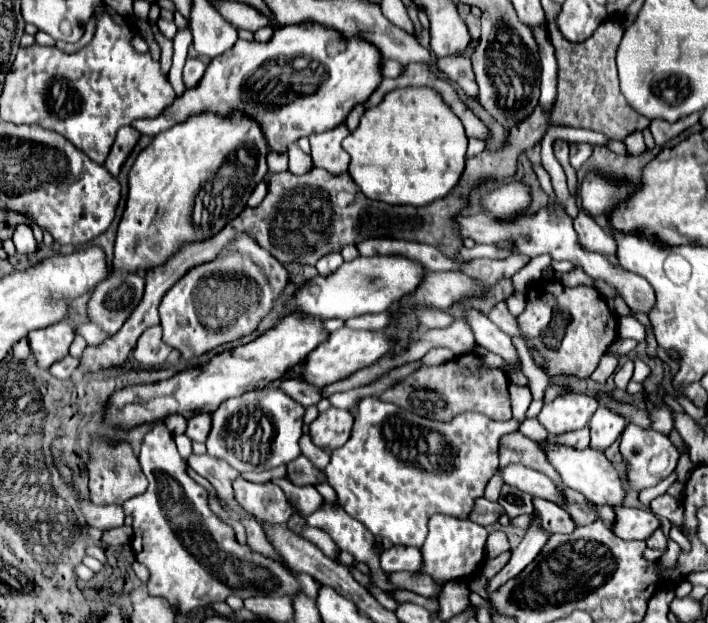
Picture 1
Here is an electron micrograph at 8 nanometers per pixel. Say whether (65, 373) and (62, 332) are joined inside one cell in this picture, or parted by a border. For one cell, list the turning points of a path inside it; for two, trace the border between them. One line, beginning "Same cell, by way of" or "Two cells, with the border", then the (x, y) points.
Two cells, with the border (47, 370), (49, 368), (49, 365), (54, 364), (54, 362), (57, 362), (58, 360), (61, 360), (64, 356), (68, 355)

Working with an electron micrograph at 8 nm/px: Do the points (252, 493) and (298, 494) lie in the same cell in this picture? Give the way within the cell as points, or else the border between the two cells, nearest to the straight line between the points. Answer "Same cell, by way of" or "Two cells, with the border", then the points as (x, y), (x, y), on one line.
Two cells, with the border (272, 481), (284, 491), (287, 499), (298, 509), (298, 513)

